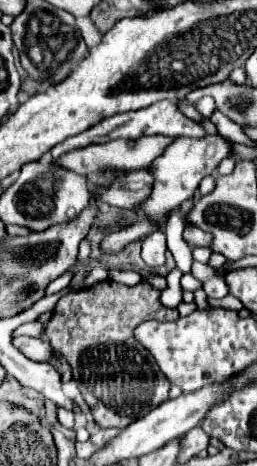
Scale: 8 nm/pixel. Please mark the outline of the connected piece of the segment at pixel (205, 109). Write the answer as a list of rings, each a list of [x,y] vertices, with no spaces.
[[[204,96],[202,100],[198,100],[198,102],[196,102],[196,108],[198,108],[198,112],[200,112],[202,116],[210,118],[210,116],[212,116],[212,112],[216,110],[216,104],[214,104],[214,98],[212,98],[212,96]]]

